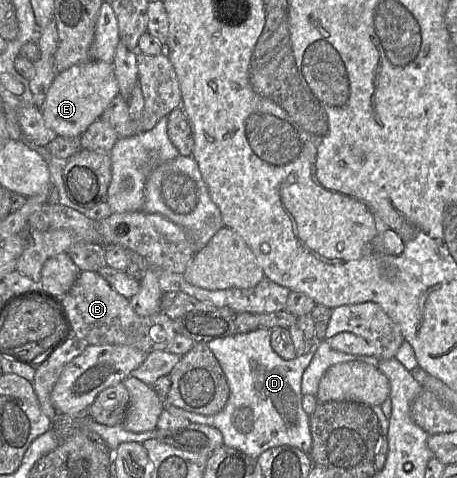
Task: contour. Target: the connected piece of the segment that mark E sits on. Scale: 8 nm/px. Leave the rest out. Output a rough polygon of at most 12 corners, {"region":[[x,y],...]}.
{"region":[[114,64],[57,73],[41,108],[58,136],[80,137],[119,95]]}

